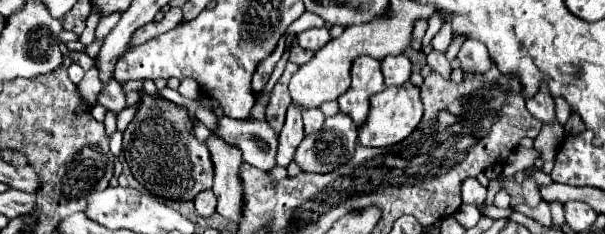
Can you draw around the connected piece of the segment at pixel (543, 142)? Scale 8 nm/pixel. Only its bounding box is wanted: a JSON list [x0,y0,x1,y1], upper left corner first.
[534,122,564,172]

